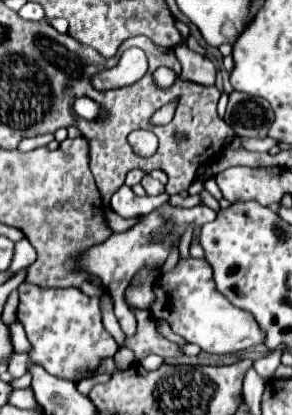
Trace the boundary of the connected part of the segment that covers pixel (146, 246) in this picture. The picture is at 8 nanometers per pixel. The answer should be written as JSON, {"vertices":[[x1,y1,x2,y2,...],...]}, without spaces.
{"vertices":[[165,202,163,206,153,210,151,214,143,216,141,222,137,226,133,226,131,230,127,230,123,234,113,234,105,242,85,250,85,254,79,254,75,270,93,274,103,282,105,290,109,290,109,294,115,298,115,316,121,324,121,330,125,332,125,336,133,336,135,330,137,330,135,314,131,314,127,304,125,306,121,304,123,302,123,292,129,286,131,278,147,264,149,266,161,266,161,262,167,260,169,250,179,244,179,238,181,238,181,234,187,226,199,228,199,226,211,222,213,218,215,218,215,210,211,210,203,204,199,204,195,208,189,208,189,210,183,210,183,208,173,208]]}

